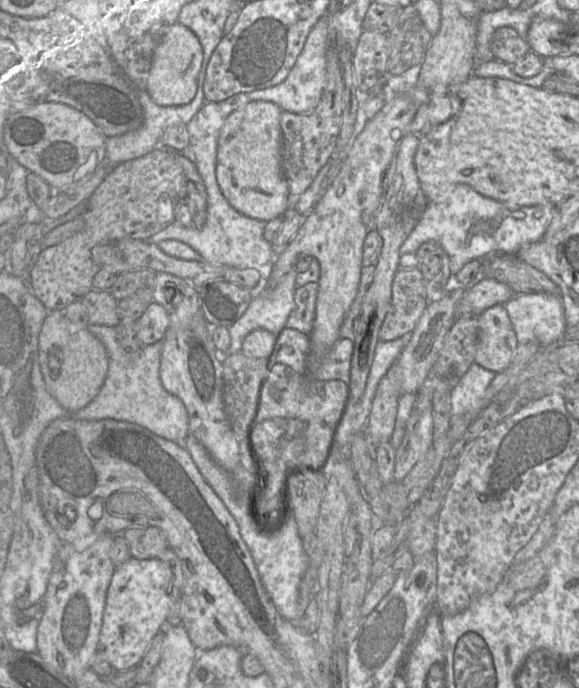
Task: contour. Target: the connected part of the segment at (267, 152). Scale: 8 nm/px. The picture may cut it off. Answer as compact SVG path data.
M254 100L233 111L221 127L216 179L229 204L250 218L269 221L288 209L288 185L282 170L282 109L271 101Z

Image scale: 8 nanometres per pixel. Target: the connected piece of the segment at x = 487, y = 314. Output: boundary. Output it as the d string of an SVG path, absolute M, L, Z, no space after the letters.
M504 304L492 306L478 316L475 363L498 374L509 366L518 344Z

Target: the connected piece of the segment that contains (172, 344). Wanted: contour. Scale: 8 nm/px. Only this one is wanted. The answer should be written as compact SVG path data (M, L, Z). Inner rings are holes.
M155 273L153 301L165 308L170 320L163 338L159 371L161 383L166 391L184 403L190 433L207 449L218 465L225 470L233 470L240 464L239 443L223 409L222 362L216 357L211 327L200 307L198 288L172 274ZM167 288L175 288L175 293L169 293Z

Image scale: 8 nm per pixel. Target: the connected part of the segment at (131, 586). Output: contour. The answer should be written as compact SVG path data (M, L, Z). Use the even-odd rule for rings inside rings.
M130 557L115 568L106 593L98 644L98 651L105 655L115 671L137 667L153 637L165 627L170 609L168 589L171 578L170 568L159 558L137 559Z

